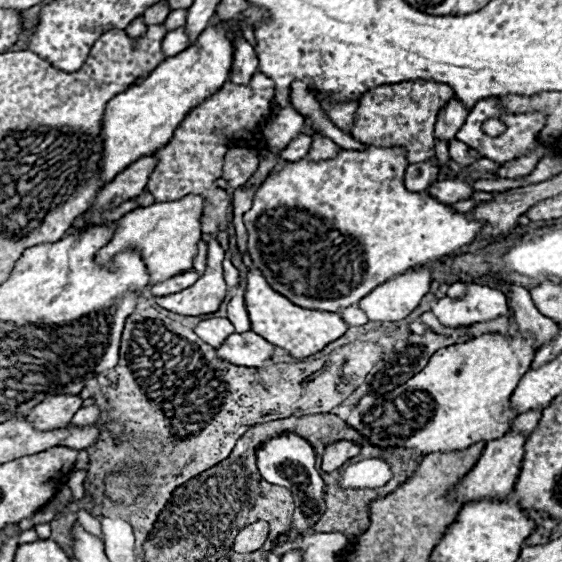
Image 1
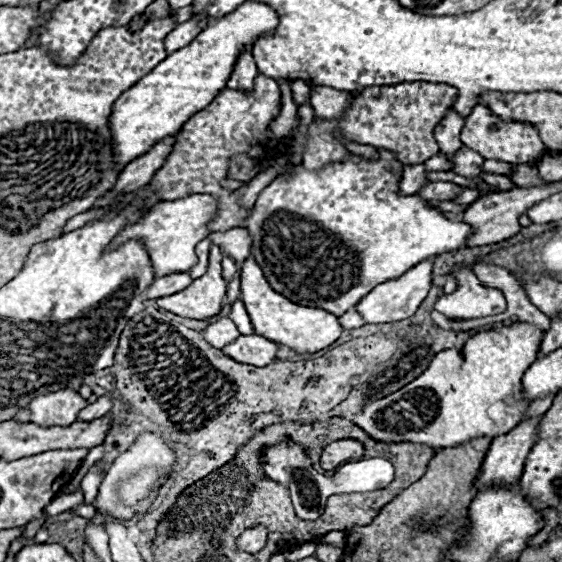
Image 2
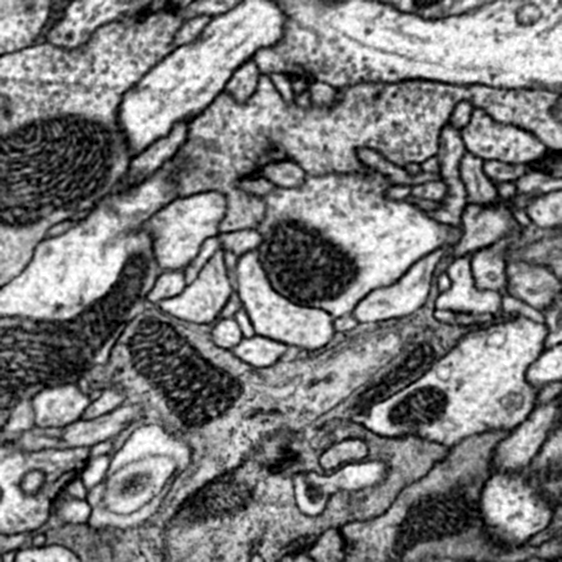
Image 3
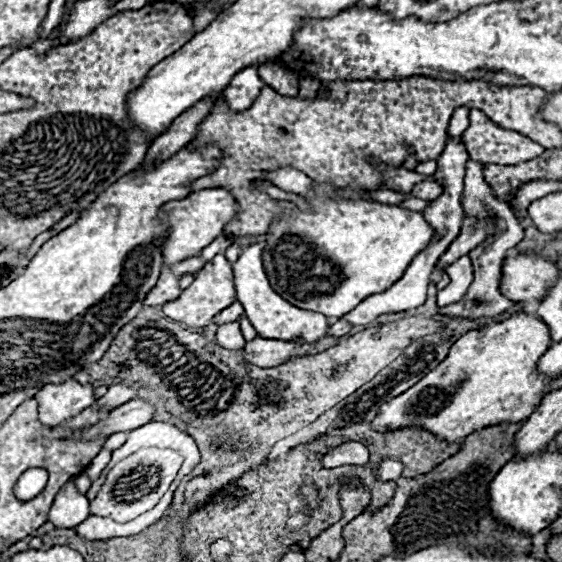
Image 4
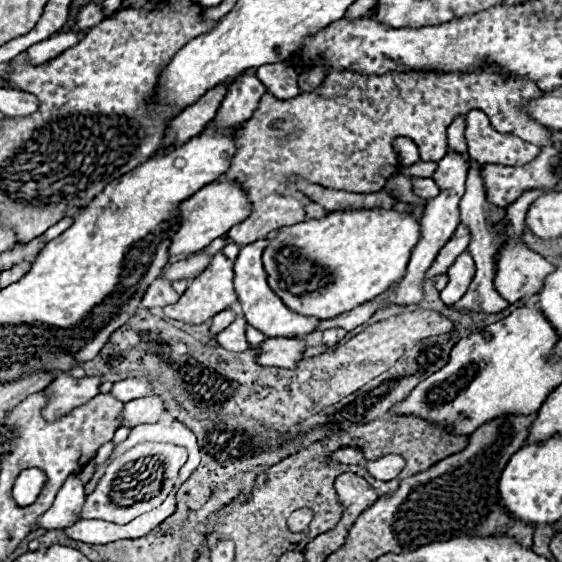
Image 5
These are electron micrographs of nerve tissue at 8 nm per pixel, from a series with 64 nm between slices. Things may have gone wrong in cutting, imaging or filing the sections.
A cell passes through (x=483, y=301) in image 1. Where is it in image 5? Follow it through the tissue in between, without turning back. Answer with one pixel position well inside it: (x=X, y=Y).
(x=460, y=277)

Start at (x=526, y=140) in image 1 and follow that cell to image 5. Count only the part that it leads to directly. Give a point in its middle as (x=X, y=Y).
(x=484, y=145)

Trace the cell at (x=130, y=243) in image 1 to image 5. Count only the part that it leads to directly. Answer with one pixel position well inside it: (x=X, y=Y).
(x=210, y=214)

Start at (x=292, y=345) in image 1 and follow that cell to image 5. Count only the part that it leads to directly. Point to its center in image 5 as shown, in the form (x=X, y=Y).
(x=263, y=310)

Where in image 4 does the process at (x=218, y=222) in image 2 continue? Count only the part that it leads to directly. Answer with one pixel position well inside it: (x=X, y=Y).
(x=332, y=139)

